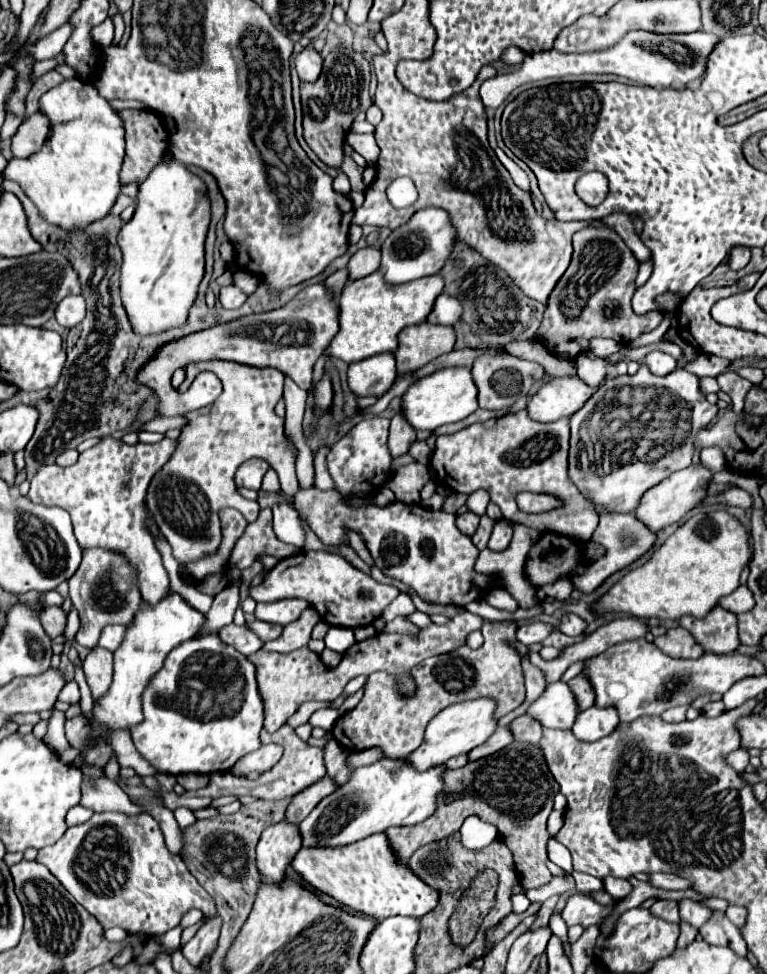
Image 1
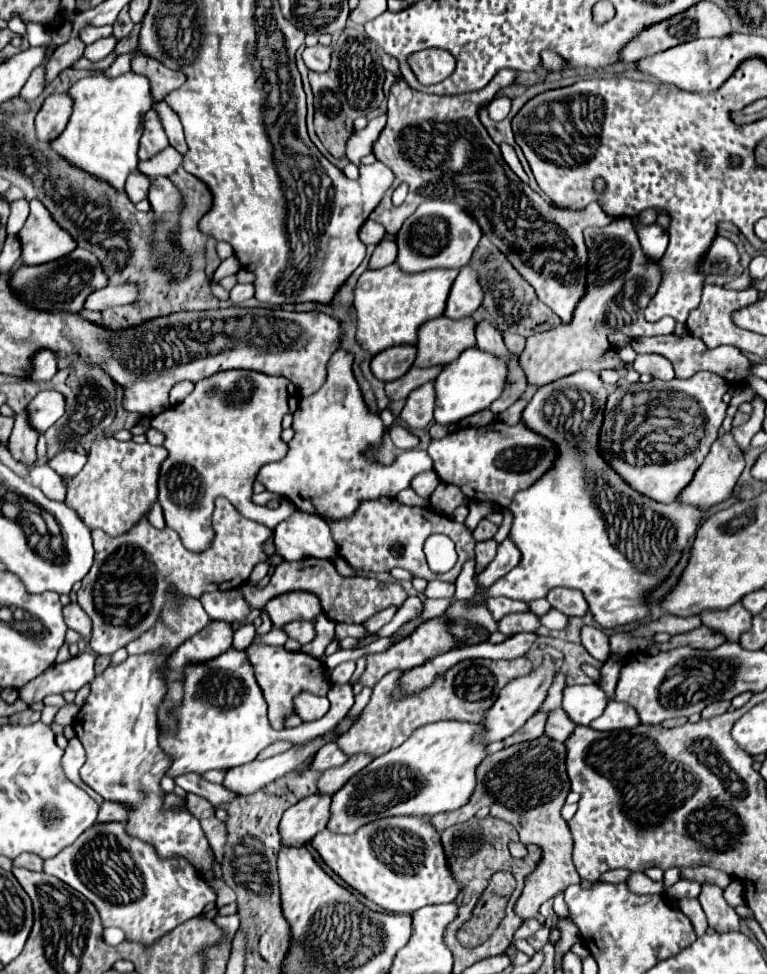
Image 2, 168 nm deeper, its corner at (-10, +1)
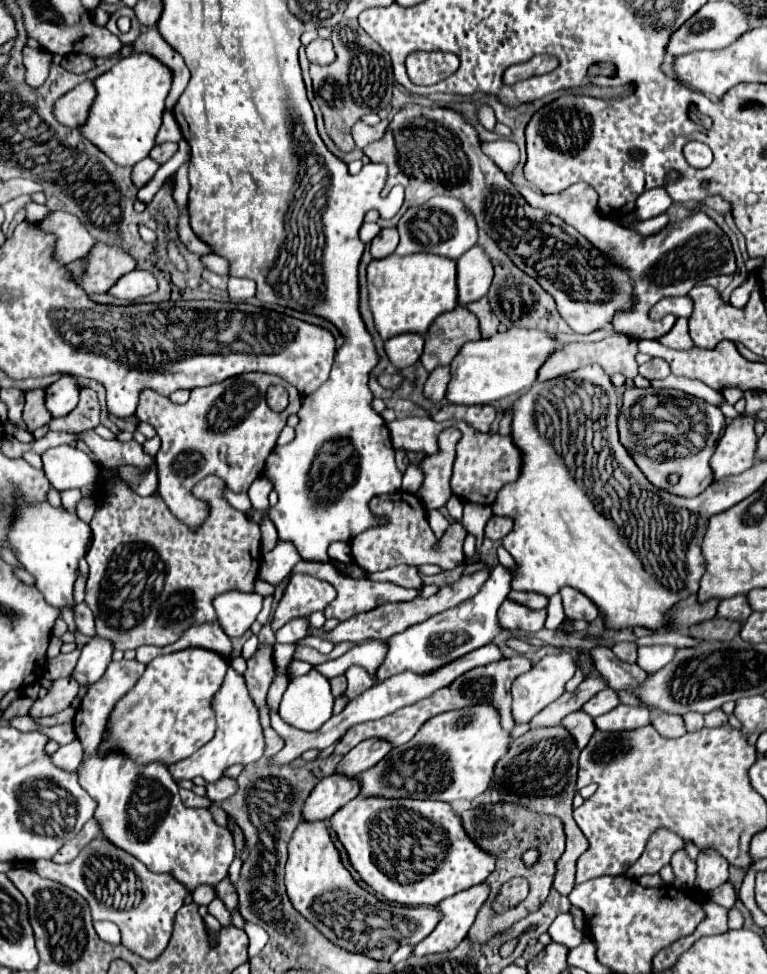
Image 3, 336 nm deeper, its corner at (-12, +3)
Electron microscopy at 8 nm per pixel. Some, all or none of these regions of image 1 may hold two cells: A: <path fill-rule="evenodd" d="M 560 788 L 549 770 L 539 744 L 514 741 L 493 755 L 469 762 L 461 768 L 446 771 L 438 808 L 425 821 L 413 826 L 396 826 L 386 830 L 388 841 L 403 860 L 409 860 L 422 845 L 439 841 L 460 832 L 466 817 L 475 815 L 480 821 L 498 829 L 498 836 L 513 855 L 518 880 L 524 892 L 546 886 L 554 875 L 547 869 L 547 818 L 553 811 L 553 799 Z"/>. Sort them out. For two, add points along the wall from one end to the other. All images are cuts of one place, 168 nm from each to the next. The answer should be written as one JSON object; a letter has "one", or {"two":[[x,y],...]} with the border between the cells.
{"A":"one"}

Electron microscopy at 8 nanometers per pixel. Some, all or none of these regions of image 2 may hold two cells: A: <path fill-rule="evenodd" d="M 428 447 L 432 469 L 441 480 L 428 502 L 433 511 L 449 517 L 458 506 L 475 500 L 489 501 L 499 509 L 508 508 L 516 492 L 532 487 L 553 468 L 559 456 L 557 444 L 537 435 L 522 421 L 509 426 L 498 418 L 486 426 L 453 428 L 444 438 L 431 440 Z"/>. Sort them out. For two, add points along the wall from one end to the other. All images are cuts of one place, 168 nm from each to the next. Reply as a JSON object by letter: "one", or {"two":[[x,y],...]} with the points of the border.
{"A":{"two":[[441,481],[454,484],[467,501]]}}

